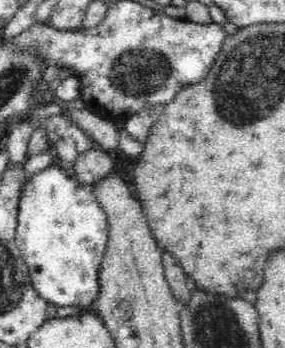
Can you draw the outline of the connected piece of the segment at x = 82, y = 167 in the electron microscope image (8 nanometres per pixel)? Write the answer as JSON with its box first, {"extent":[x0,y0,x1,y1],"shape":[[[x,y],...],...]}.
{"extent":[71,147,114,185],"shape":[[[96,147],[79,154],[71,168],[80,184],[94,185],[114,171],[114,163],[109,152]]]}

